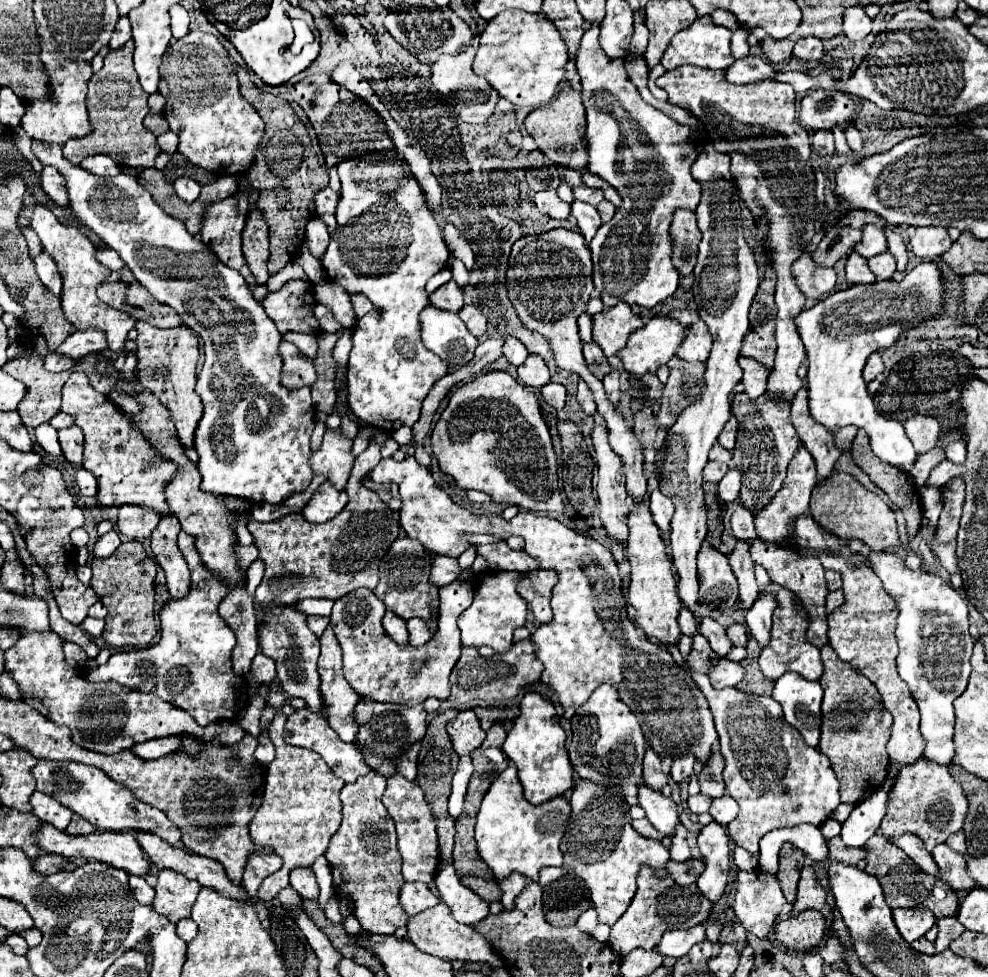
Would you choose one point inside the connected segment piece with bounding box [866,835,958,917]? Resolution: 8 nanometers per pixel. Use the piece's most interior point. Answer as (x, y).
(904, 884)

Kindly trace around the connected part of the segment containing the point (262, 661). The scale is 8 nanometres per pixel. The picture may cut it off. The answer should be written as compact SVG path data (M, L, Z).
M258 653L252 661L250 667L250 681L252 683L266 683L272 681L276 677L276 669L274 669L274 661L270 657L266 657L264 653Z

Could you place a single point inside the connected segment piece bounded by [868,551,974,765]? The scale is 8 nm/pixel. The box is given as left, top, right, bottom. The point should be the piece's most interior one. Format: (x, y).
(932, 625)

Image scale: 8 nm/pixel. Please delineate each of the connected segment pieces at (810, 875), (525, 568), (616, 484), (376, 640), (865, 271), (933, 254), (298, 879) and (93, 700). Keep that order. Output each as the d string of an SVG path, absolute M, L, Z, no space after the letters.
M804 867L802 875L800 875L800 883L798 883L798 895L796 895L796 903L794 903L794 913L806 911L806 909L816 909L824 915L824 919L828 921L828 925L832 923L832 909L828 905L828 895L826 891L820 887L816 873L812 871L812 867Z
M500 541L496 545L476 547L476 555L484 557L492 571L522 571L522 573L528 573L528 571L538 569L536 559L532 559L524 551L512 551L506 545L506 541Z
M594 425L592 429L592 443L596 449L596 459L598 459L598 501L600 501L600 519L602 525L606 527L608 535L612 535L616 541L624 543L628 537L628 525L626 525L626 517L630 513L630 501L628 501L628 493L626 493L626 485L624 485L624 463L620 461L620 457L616 457L614 449L610 449L608 443L608 431L604 425Z
M454 581L448 583L446 587L440 589L440 625L438 625L438 635L434 635L426 645L412 647L412 645L396 645L390 641L382 629L382 617L384 617L384 603L374 595L370 589L356 589L340 599L334 601L334 609L330 615L330 623L334 627L334 633L338 637L338 643L342 647L342 657L344 657L344 677L354 687L354 691L360 697L368 697L374 701L392 701L392 703L402 703L402 705L420 705L428 697L436 697L440 701L448 699L450 695L450 673L456 661L460 659L460 629L458 629L458 617L462 611L466 611L472 603L474 597L474 587L468 585L468 581Z
M850 253L846 261L846 279L850 283L874 283L876 277L870 273L866 259L858 253Z
M916 227L916 233L910 239L912 253L920 259L936 259L950 245L952 239L944 227Z
M310 867L292 869L290 885L300 893L302 899L318 899L318 883Z
M54 631L24 633L6 651L6 669L14 673L14 681L20 685L22 701L32 705L44 717L56 725L66 725L72 731L72 741L84 749L92 749L104 755L120 753L132 745L156 737L194 733L204 741L218 741L212 735L226 733L222 725L200 727L182 709L142 691L128 689L118 683L90 683L78 669L68 669L62 651L64 639Z

